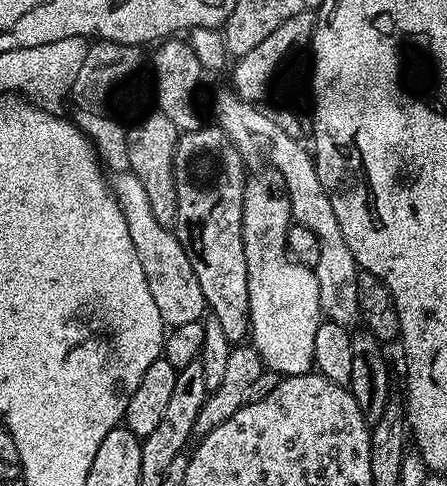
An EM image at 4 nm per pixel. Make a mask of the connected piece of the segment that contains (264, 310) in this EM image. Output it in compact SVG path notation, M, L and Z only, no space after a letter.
M249 176L242 203L242 247L246 251L246 283L250 291L250 343L264 361L265 370L279 373L281 378L313 372L314 335L322 320L315 272L298 264L288 251L288 228L293 223L292 208L283 188L272 185L268 177Z

